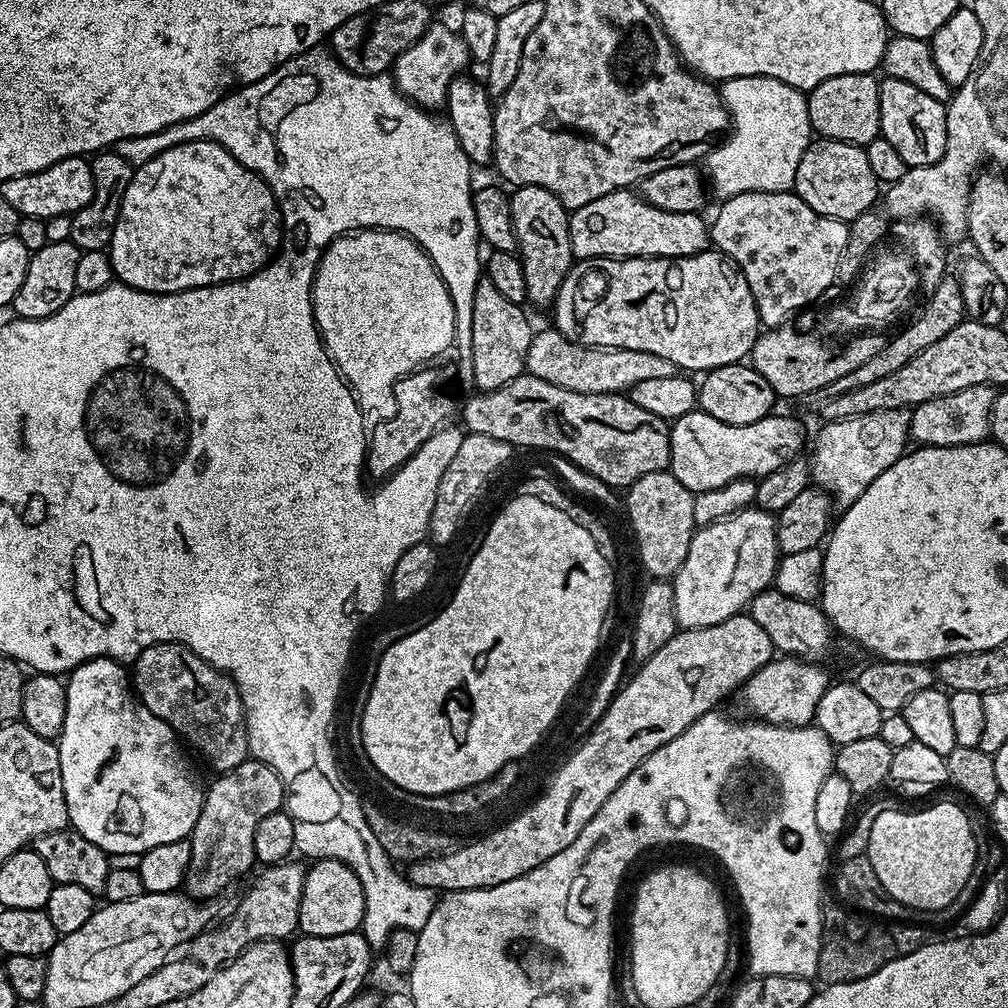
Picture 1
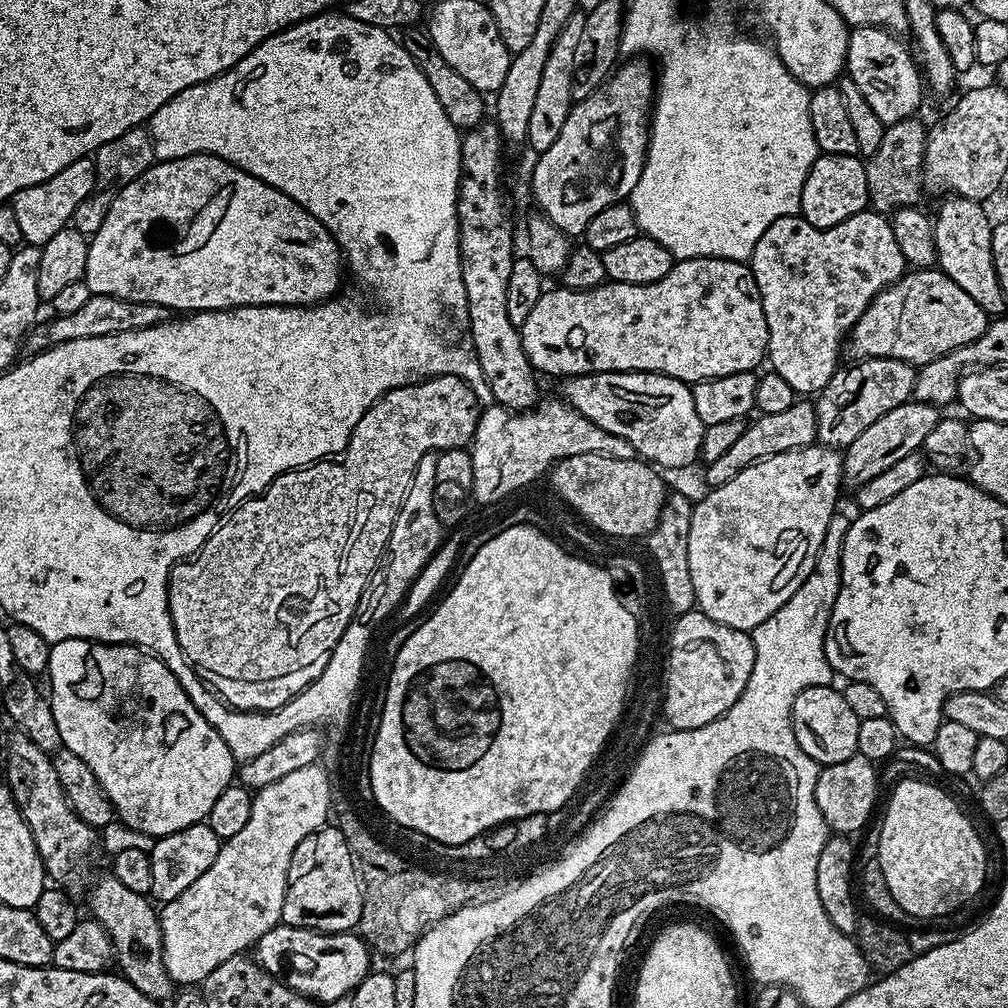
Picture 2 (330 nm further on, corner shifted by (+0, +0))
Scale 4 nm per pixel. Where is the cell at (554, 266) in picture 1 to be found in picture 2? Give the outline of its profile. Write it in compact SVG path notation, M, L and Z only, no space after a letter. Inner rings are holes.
M577 10L571 18L567 19L566 26L558 32L558 38L554 38L554 46L550 48L550 58L546 58L546 67L542 70L542 79L538 85L538 95L534 101L534 107L530 114L530 130L526 141L527 147L533 148L533 153L539 154L550 150L551 144L558 139L558 133L566 118L570 118L570 110L573 106L572 87L574 86L574 58L578 47L578 41L582 38L582 26L585 13Z

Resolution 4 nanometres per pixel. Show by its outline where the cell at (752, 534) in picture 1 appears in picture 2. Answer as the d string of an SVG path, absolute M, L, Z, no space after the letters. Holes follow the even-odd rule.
M817 442L809 448L786 450L786 454L754 462L734 474L730 482L705 491L705 496L695 501L690 518L690 578L694 578L699 611L714 622L722 622L722 626L746 633L766 622L806 582L806 574L814 570L826 526L838 511L836 499L842 493L843 479L843 455Z

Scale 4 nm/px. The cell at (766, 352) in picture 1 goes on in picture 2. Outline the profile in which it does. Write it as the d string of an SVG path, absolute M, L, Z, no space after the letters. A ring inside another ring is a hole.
M935 267L909 271L884 288L853 326L856 352L868 352L868 359L898 359L923 366L970 342L982 338L990 317L958 282Z

